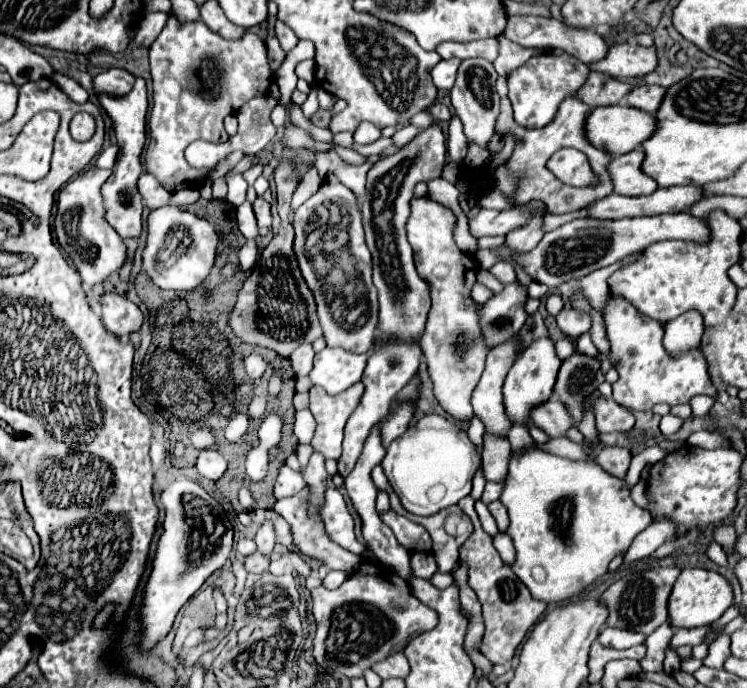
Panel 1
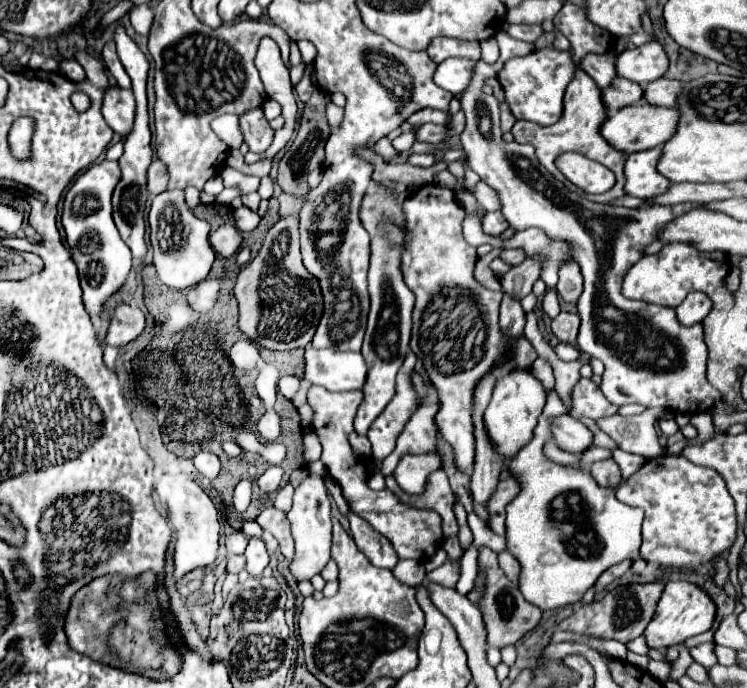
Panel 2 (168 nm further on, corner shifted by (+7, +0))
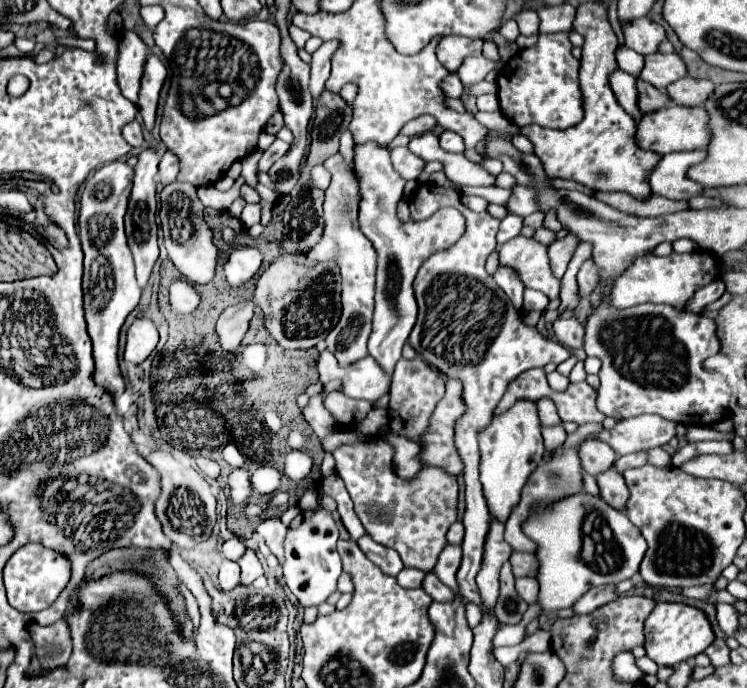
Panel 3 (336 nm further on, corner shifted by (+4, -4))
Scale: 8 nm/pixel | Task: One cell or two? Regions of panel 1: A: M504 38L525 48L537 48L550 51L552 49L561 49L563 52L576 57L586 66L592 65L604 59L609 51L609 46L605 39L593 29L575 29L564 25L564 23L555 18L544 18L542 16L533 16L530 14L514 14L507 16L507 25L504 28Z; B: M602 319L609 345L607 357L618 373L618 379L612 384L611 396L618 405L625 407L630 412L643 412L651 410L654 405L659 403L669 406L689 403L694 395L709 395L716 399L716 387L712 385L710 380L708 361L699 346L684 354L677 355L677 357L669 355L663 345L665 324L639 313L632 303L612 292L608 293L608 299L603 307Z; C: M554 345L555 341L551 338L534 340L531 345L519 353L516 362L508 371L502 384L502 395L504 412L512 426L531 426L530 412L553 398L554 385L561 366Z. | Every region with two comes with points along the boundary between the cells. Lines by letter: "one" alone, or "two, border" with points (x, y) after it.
A: one
B: one
C: one

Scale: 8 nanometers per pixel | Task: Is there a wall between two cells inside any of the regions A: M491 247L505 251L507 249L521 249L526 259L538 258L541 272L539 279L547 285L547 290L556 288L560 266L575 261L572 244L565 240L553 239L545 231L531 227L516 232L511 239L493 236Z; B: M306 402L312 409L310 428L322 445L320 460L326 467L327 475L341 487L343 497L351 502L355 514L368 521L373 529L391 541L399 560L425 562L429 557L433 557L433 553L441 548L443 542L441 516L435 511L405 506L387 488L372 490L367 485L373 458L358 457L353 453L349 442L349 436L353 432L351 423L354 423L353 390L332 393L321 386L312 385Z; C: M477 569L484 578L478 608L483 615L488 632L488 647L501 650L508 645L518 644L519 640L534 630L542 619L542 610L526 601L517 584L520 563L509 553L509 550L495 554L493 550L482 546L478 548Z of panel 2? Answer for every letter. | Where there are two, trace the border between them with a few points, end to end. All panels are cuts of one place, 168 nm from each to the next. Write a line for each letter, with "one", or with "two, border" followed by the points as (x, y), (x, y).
A: one
B: one
C: two, border (498, 554), (497, 561), (502, 572), (516, 583)

